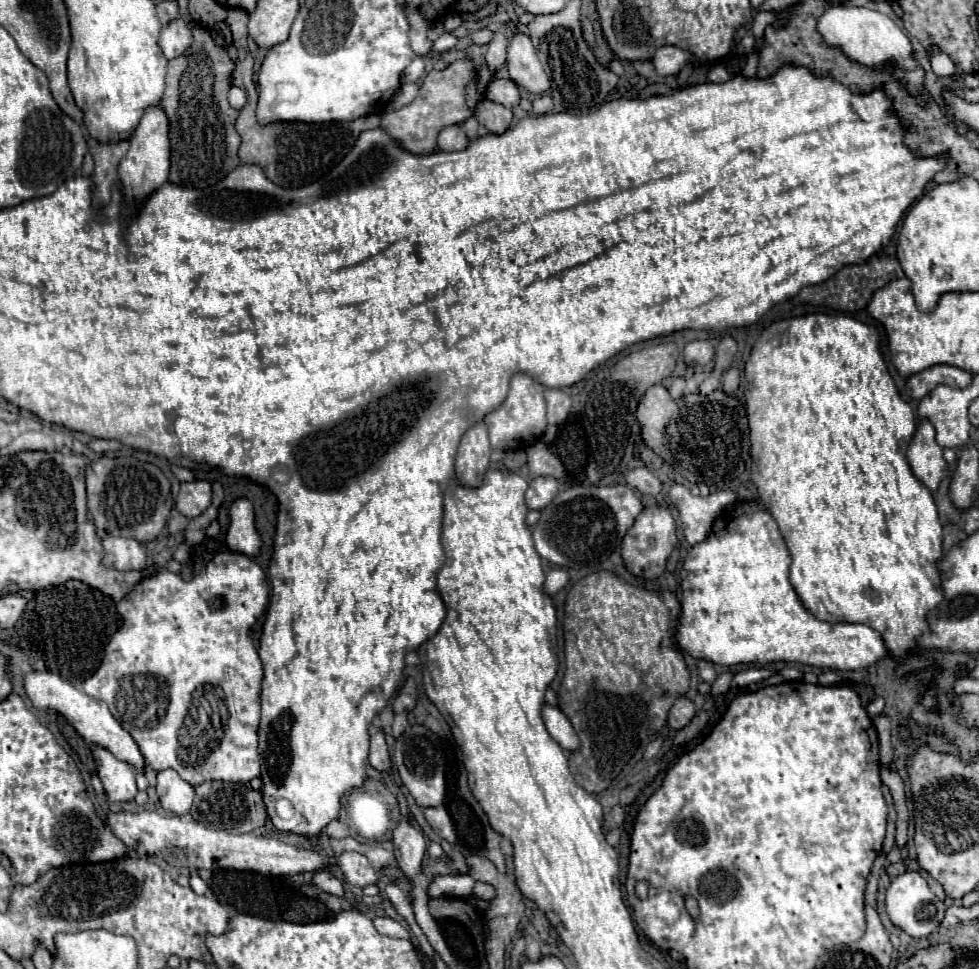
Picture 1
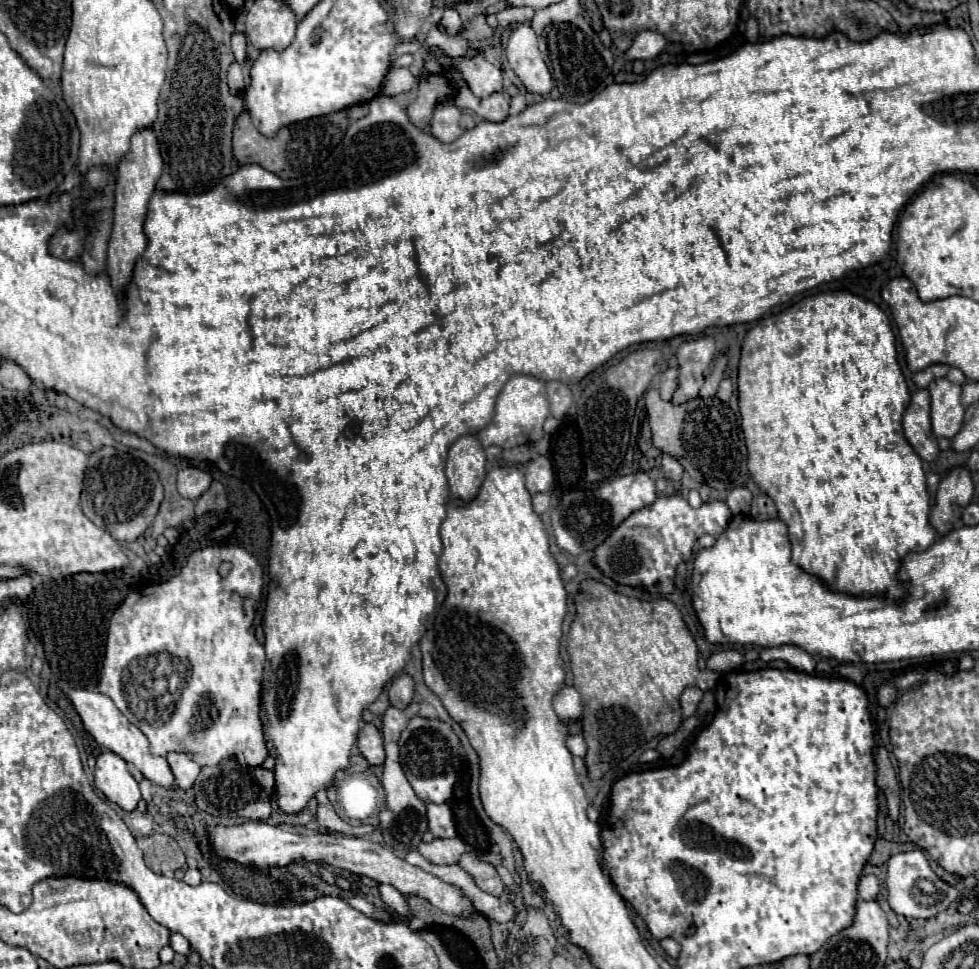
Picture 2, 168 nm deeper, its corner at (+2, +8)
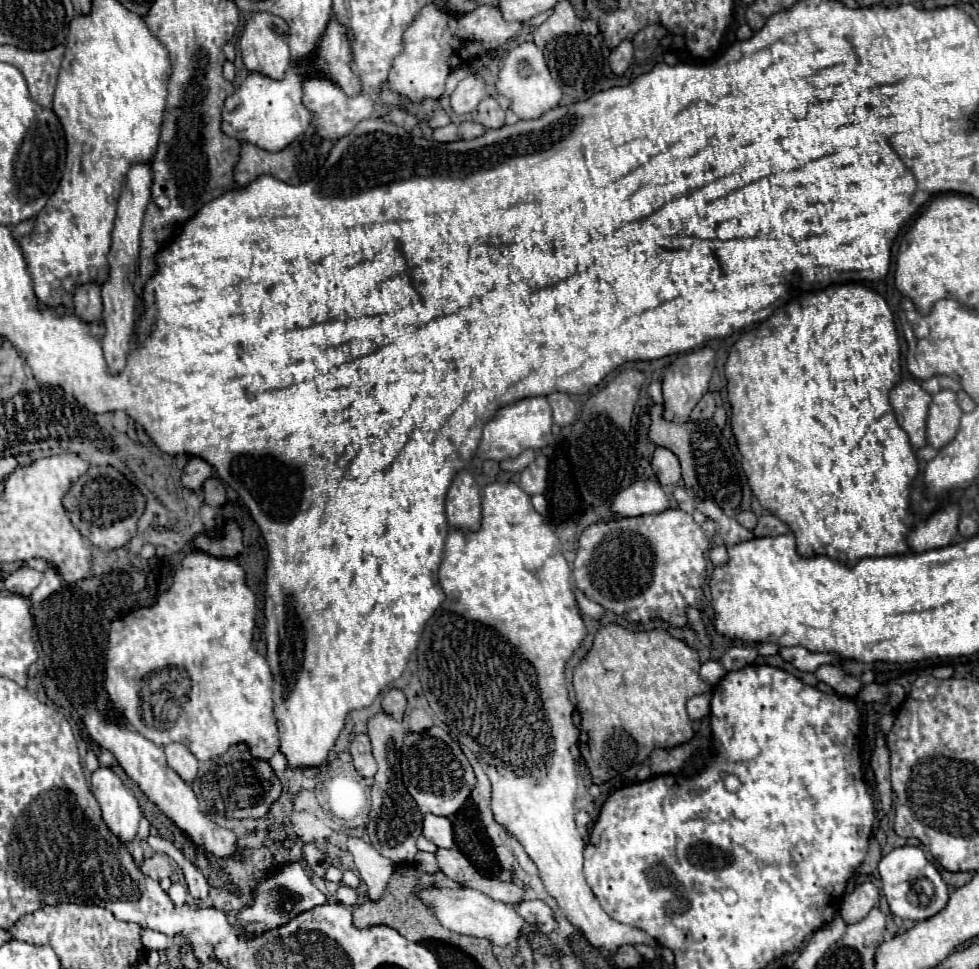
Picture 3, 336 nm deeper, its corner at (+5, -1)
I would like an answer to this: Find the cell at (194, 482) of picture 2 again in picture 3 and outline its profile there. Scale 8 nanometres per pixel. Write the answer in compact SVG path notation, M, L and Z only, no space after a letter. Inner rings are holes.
M192 456L192 458L186 462L186 466L184 466L182 484L184 484L186 488L190 488L190 490L198 490L198 488L202 488L204 480L212 476L212 472L214 472L214 470L212 470L212 466L210 466L206 460Z

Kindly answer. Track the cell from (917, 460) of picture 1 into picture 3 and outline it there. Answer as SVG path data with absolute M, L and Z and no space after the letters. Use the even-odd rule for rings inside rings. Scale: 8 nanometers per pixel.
M902 378L890 390L890 404L896 412L896 420L908 432L914 450L926 446L926 414L930 402L932 396L912 378Z

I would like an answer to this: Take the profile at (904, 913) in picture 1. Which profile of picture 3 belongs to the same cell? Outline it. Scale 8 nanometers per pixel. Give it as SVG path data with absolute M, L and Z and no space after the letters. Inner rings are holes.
M898 846L892 852L888 852L886 856L882 856L882 860L878 864L878 870L880 870L880 880L882 880L884 896L886 896L888 904L890 904L890 912L894 916L900 916L904 920L920 922L924 918L930 918L930 916L938 914L946 906L946 902L948 902L948 886L942 880L938 868L934 866L934 862L926 858L926 854L924 854L922 848L916 848L916 846ZM920 878L928 878L932 882L932 886L934 886L934 894L926 896L922 892L922 900L918 900L918 892L914 890L914 884Z

